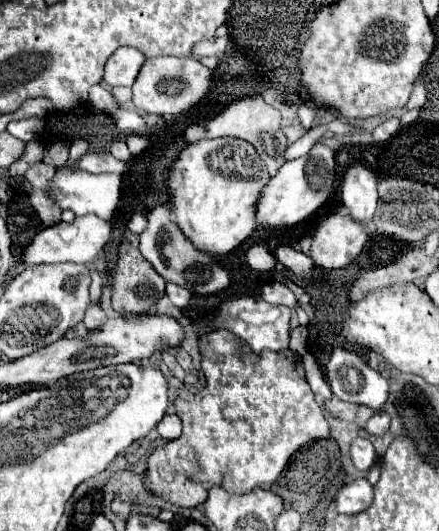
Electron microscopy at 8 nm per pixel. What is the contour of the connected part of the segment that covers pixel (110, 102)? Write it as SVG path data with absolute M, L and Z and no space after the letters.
M97 83L89 89L89 101L93 103L95 109L99 109L103 113L109 113L109 115L113 115L115 111L121 109L115 95L109 89L105 89L105 85L101 85L101 83Z

